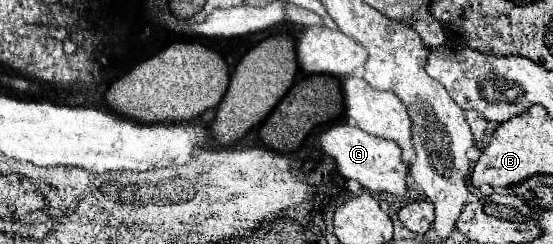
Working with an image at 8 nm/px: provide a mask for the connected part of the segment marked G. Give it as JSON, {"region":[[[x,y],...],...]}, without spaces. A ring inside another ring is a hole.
{"region":[[[333,124],[333,126],[329,126],[329,130],[321,132],[319,144],[325,154],[335,158],[337,168],[345,178],[361,182],[367,190],[387,192],[387,194],[395,194],[395,196],[405,196],[409,192],[407,182],[405,182],[405,178],[409,174],[409,164],[405,164],[401,160],[401,150],[395,142],[371,136],[349,124]]]}

